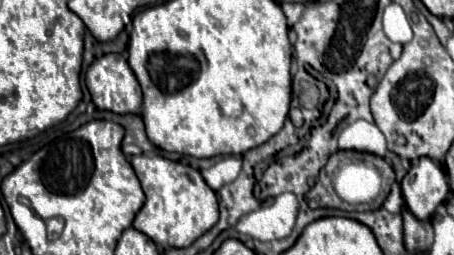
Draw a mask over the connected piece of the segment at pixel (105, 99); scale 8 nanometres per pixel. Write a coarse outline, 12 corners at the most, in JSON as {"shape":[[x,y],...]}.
{"shape":[[121,54],[95,60],[85,84],[97,108],[139,112],[141,86]]}

